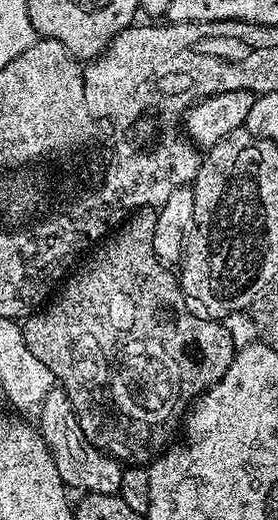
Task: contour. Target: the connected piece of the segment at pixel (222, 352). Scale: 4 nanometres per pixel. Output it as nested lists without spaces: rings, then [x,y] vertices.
[[[149,207],[131,213],[87,257],[88,264],[81,263],[63,281],[55,299],[33,312],[22,324],[30,353],[50,368],[59,387],[69,396],[89,442],[132,466],[151,465],[169,447],[168,439],[177,435],[172,416],[184,412],[184,394],[180,396],[184,386],[190,386],[190,392],[198,386],[212,388],[230,370],[230,362],[238,351],[238,344],[232,341],[219,319],[204,314],[195,316],[188,309],[190,301],[180,287],[177,273],[169,270],[155,253],[156,214],[157,209]]]

